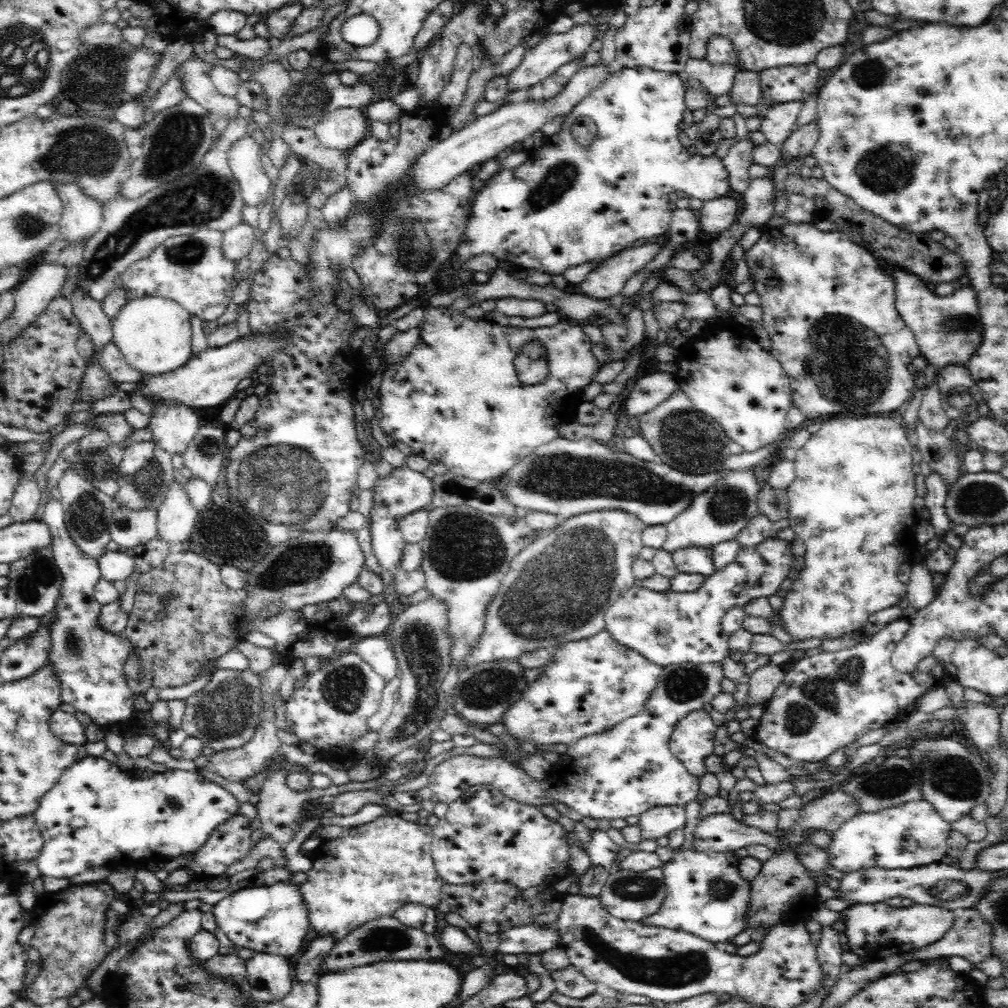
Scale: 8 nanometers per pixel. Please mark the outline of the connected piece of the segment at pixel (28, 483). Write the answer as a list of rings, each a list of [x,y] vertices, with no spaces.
[[[24,472],[15,487],[9,513],[16,522],[32,520],[41,499],[42,491],[40,491],[35,473]]]

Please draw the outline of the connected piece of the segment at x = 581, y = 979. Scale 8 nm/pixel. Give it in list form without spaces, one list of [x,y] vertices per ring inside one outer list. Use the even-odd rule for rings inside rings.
[[[574,966],[563,970],[550,971],[555,989],[562,995],[580,999],[596,993],[596,983],[582,975]]]

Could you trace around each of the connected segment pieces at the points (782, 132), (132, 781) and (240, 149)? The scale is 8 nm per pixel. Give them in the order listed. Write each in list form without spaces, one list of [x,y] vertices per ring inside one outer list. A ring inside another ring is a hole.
[[[790,101],[784,104],[775,104],[769,107],[762,115],[761,131],[766,135],[767,142],[775,145],[782,145],[785,140],[793,133],[793,128],[796,126],[800,108],[803,101]]]
[[[87,755],[83,760],[71,765],[57,780],[56,784],[54,784],[46,794],[41,796],[38,808],[32,813],[34,821],[36,822],[36,827],[41,831],[40,835],[42,836],[42,850],[40,850],[40,854],[38,854],[38,858],[35,858],[35,861],[37,862],[42,877],[52,876],[52,878],[73,879],[81,872],[96,868],[96,866],[106,865],[113,867],[114,865],[123,864],[131,869],[138,862],[150,862],[154,864],[160,860],[178,858],[178,856],[186,852],[194,852],[196,848],[200,848],[208,839],[209,833],[212,833],[212,830],[217,828],[219,823],[225,822],[228,818],[231,818],[232,814],[238,813],[238,808],[240,808],[240,803],[236,801],[234,796],[220,787],[220,785],[216,785],[216,783],[204,778],[200,773],[172,769],[167,769],[165,772],[162,772],[162,774],[136,769],[123,771],[119,769],[116,764],[110,764],[102,757],[96,758]],[[170,800],[176,800],[178,806],[176,808],[172,807],[168,803]]]
[[[252,135],[238,136],[226,150],[226,163],[240,187],[244,203],[260,208],[271,182],[260,165],[259,148]]]

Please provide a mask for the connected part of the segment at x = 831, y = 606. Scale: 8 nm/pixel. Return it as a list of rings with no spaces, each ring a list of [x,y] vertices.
[[[832,418],[828,422],[821,424],[820,430],[804,441],[801,447],[796,449],[795,479],[793,484],[787,489],[789,498],[788,516],[789,526],[795,534],[801,538],[805,550],[802,570],[798,576],[786,586],[786,596],[782,596],[782,607],[778,611],[779,622],[786,630],[792,640],[810,640],[818,638],[820,642],[824,640],[834,640],[842,638],[847,634],[863,632],[864,623],[879,610],[896,606],[907,597],[907,586],[911,575],[911,568],[915,564],[915,556],[918,556],[918,543],[914,534],[918,526],[919,514],[912,507],[912,500],[916,495],[914,477],[915,473],[913,452],[916,447],[908,441],[906,426],[902,425],[899,419],[882,418]]]

